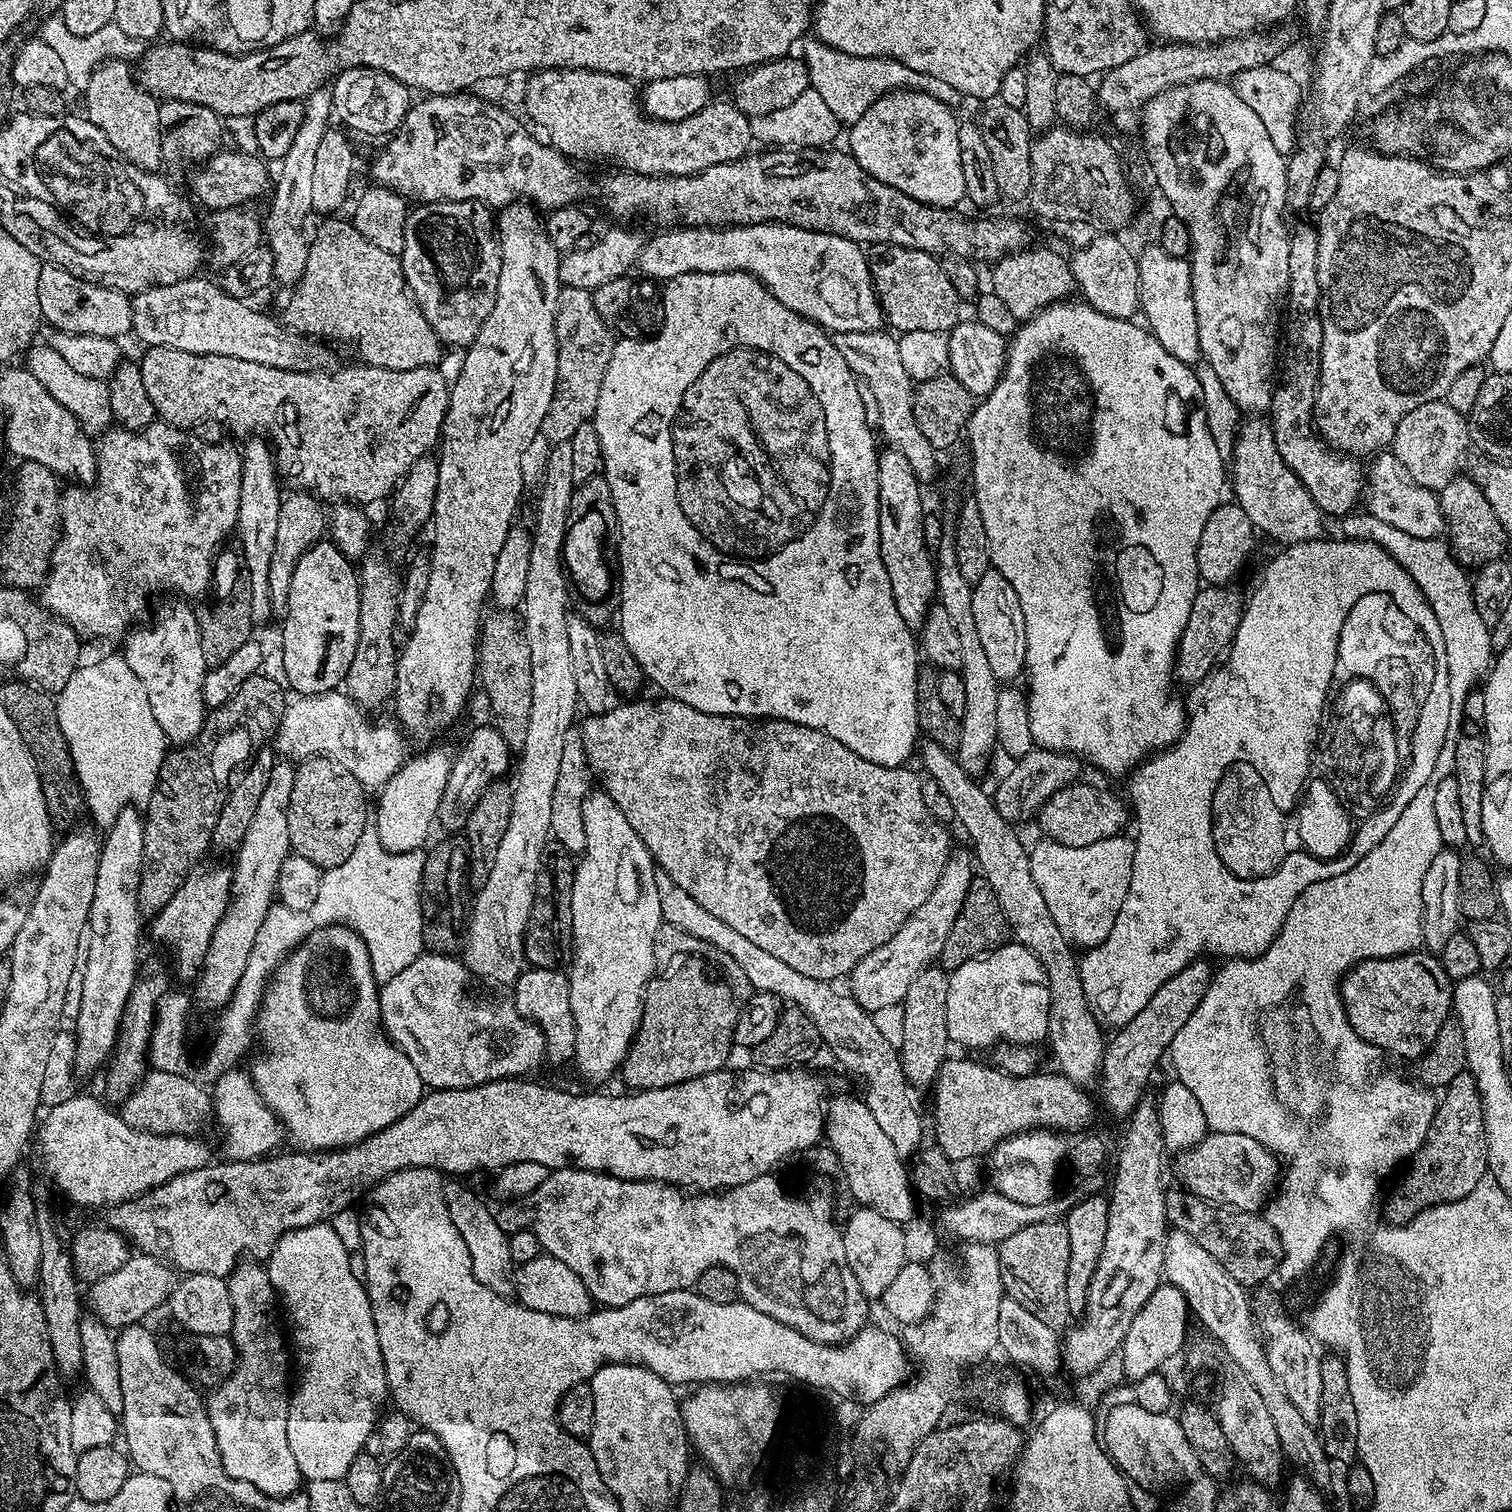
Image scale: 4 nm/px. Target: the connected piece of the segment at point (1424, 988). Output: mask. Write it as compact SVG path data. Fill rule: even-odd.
M1417 950L1404 952L1401 956L1383 956L1353 964L1340 981L1340 998L1344 1002L1344 1013L1348 1015L1350 1026L1363 1040L1385 1054L1393 1052L1404 1060L1415 1062L1432 1047L1438 1038L1438 1030L1442 1030L1450 1018L1453 985L1454 981L1448 977L1435 955Z

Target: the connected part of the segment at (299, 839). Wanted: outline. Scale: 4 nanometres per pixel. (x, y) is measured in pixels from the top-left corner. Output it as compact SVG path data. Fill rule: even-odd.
M328 755L312 756L299 761L296 764L294 791L290 794L290 806L288 807L292 852L302 858L310 858L310 862L314 862L314 866L318 866L321 870L327 870L346 862L354 846L358 846L358 838L362 838L364 829L370 824L370 800L367 800L364 794L366 794L366 788L360 784L359 780Z

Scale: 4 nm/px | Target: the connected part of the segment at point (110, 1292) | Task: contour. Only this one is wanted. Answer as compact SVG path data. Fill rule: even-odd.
M143 1254L129 1255L126 1266L106 1274L106 1278L90 1285L94 1316L112 1330L127 1328L129 1324L141 1323L159 1304L171 1296L174 1287L174 1272L163 1260Z

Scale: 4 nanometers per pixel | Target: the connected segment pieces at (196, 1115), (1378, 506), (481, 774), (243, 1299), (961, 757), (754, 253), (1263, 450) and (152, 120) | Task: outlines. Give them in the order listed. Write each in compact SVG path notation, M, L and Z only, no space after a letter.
M149 1070L144 1073L144 1079L132 1089L126 1099L119 1105L118 1115L126 1122L126 1126L134 1126L143 1132L153 1132L163 1136L187 1136L195 1133L196 1127L204 1119L211 1117L214 1112L214 1105L209 1089L203 1088L200 1084L195 1084L190 1077L184 1076L183 1071L178 1072L158 1072Z
M1390 450L1375 453L1371 460L1372 465L1369 463L1366 468L1366 511L1416 538L1434 540L1443 537L1446 529L1439 495L1433 489L1418 486Z
M486 724L478 727L466 740L452 761L450 777L446 780L442 799L436 811L437 823L448 830L463 831L468 814L475 806L482 790L496 779L501 779L510 764L512 749L495 727Z
M241 1262L226 1279L232 1303L230 1335L236 1347L236 1365L232 1373L221 1384L215 1385L209 1391L212 1393L207 1393L206 1396L210 1426L216 1435L216 1449L226 1474L230 1474L234 1480L250 1482L268 1496L290 1496L301 1491L302 1477L298 1462L294 1462L290 1442L286 1442L286 1418L290 1399L290 1348L286 1343L285 1333L284 1336L280 1333L280 1324L276 1321L278 1293L270 1282L267 1267L260 1262Z
M945 523L942 530L942 546L934 550L936 565L936 600L946 610L956 628L958 638L962 642L962 662L959 673L964 678L966 686L966 714L959 717L960 745L954 749L956 761L966 770L968 775L976 778L979 772L988 768L988 759L992 751L997 751L996 735L998 734L998 694L1002 687L1001 681L990 670L990 661L982 651L982 642L978 638L978 629L974 623L974 594L972 584L962 578L962 570L958 570L958 554L956 553L956 525Z
M769 222L706 228L668 226L660 230L657 236L649 235L645 239L640 251L638 272L641 277L653 282L667 282L678 278L678 274L691 272L748 272L762 281L769 293L778 298L778 302L782 302L782 306L794 310L807 320L813 320L829 333L878 332L886 324L886 313L880 297L876 295L865 249L850 238L806 230L793 224Z
M1253 415L1239 427L1230 457L1230 488L1236 491L1235 503L1246 510L1246 518L1250 518L1263 535L1265 532L1270 539L1277 540L1280 546L1318 540L1325 535L1325 513L1320 511L1314 498L1310 498L1290 466L1282 462L1271 419L1263 415Z
M106 59L97 65L89 78L89 84L82 89L82 96L84 108L88 111L85 112L86 119L92 123L97 133L100 131L108 139L107 147L113 153L147 172L159 169L160 160L162 161L162 129L158 118L161 101L140 85L137 73L129 61Z

